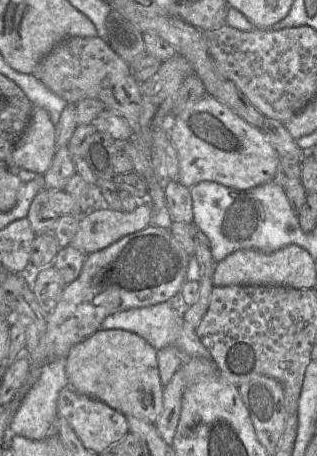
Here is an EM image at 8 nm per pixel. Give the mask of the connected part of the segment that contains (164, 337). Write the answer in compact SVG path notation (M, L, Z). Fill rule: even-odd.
M166 301L156 305L128 309L116 312L107 316L101 326L102 330L121 329L130 331L144 338L156 350L166 346L176 346L184 357L203 357L207 360L213 360L207 348L201 343L195 329L190 327L183 319L182 310L174 306L171 301Z

